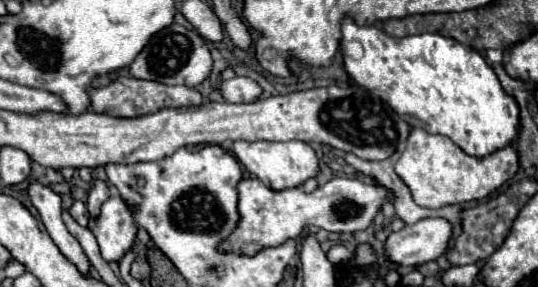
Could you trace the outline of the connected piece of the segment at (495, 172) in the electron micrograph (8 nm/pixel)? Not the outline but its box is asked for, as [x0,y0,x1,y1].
[395,128,517,208]

